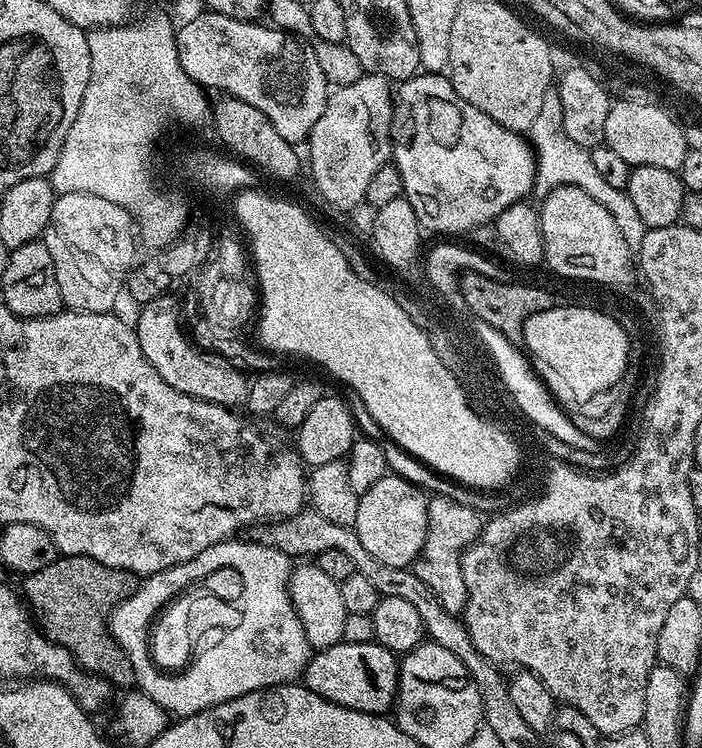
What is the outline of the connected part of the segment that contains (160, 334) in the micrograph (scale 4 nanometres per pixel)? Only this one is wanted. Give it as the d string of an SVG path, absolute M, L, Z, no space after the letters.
M172 294L159 296L139 309L140 317L134 320L134 327L142 354L146 354L150 366L154 366L163 380L174 386L174 390L230 409L243 405L248 398L249 377L244 377L232 365L235 363L231 359L204 351L193 344L189 333L180 329L180 308L174 297Z

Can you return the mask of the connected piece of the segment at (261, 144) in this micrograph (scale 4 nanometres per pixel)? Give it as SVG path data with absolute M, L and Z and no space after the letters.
M225 95L224 100L215 101L210 112L210 120L216 123L216 132L225 144L229 153L235 154L239 159L249 163L253 168L273 176L276 180L292 180L302 168L302 156L295 152L293 141L282 138L278 130L274 130L274 122L258 110L258 106L250 106L250 102L242 102L238 98Z

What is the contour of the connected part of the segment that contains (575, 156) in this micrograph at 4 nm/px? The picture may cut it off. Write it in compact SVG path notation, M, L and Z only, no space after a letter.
M548 89L542 98L541 112L538 113L534 125L528 133L529 143L533 147L533 155L536 157L536 178L533 189L539 197L545 197L557 189L558 186L570 185L584 189L586 194L602 203L606 210L610 211L626 241L626 246L633 252L638 252L642 246L642 239L645 238L647 228L638 210L635 209L626 190L617 190L614 186L608 185L607 181L599 175L594 167L594 160L591 149L578 146L570 134L566 134L566 126L563 121L561 96L557 89Z

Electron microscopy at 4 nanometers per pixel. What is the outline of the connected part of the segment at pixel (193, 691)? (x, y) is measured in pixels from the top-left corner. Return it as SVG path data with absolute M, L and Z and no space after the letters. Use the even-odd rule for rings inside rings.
M240 539L223 540L202 550L202 554L194 554L190 562L178 562L178 566L143 577L142 582L137 583L134 594L112 611L112 636L126 658L130 658L130 666L136 675L135 687L173 717L193 716L263 688L299 681L309 662L310 645L306 630L302 630L302 622L288 593L290 557L270 545L259 542L247 544ZM219 568L233 568L240 575L240 584L244 587L245 617L239 628L232 635L227 634L224 644L211 647L203 659L199 659L193 672L175 678L160 676L153 663L148 661L144 632L148 630L149 623L154 622L177 595L186 590L186 586L207 581L204 579Z

